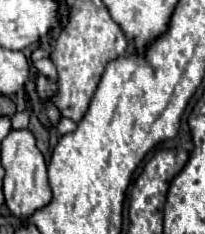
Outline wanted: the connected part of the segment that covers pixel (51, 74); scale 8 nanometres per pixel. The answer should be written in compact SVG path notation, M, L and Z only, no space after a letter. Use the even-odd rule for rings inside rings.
M43 58L39 61L33 62L33 67L43 75L46 75L49 79L57 80L58 75L56 67L48 58Z

